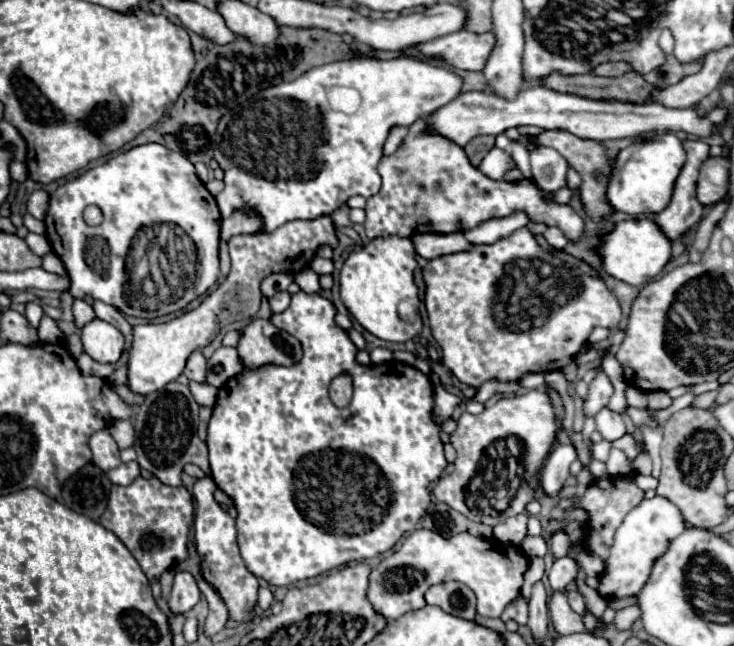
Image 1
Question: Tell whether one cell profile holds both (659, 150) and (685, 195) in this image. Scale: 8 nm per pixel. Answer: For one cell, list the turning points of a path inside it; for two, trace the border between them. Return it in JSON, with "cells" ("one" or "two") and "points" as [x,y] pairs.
{"cells":"two","points":[[657,214],[661,213],[670,203],[676,179],[684,166],[686,154],[683,141]]}

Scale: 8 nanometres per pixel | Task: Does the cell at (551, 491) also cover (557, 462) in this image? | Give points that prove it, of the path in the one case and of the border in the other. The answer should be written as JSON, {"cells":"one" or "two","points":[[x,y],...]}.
{"cells":"one","points":[[551,477]]}

